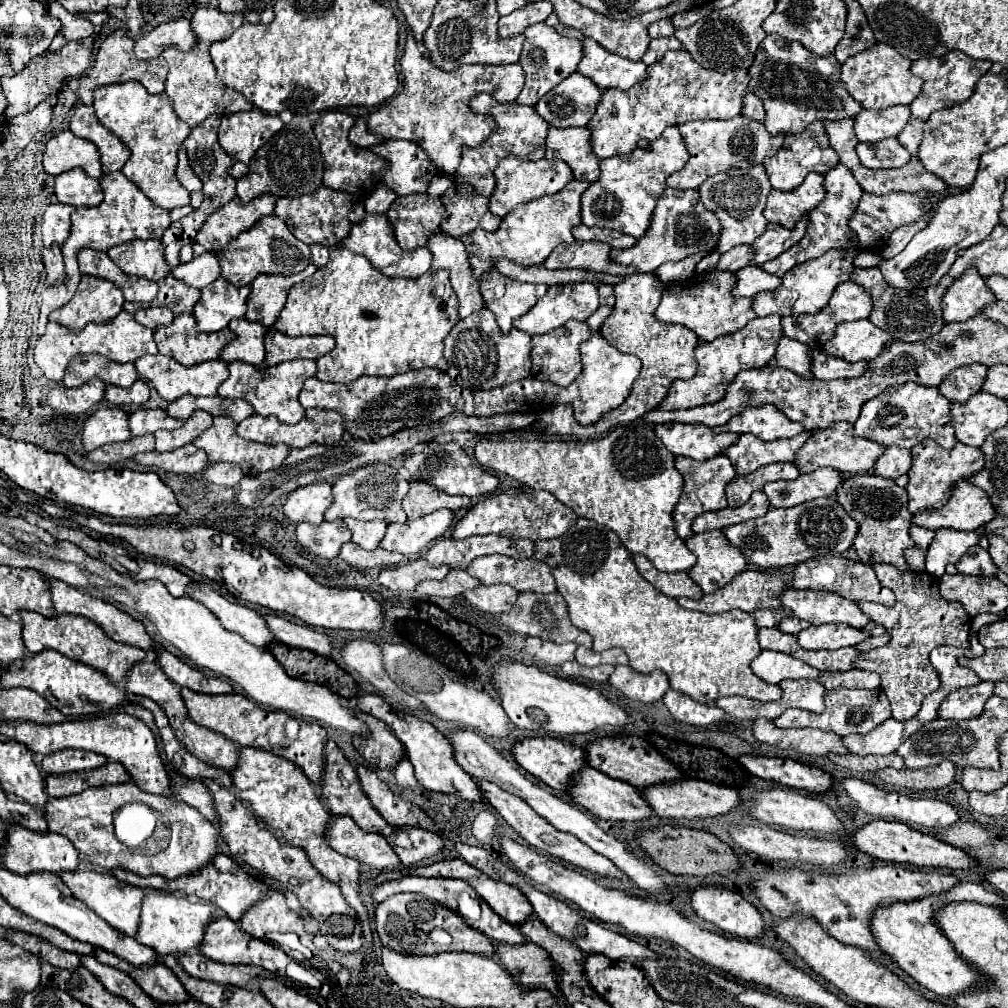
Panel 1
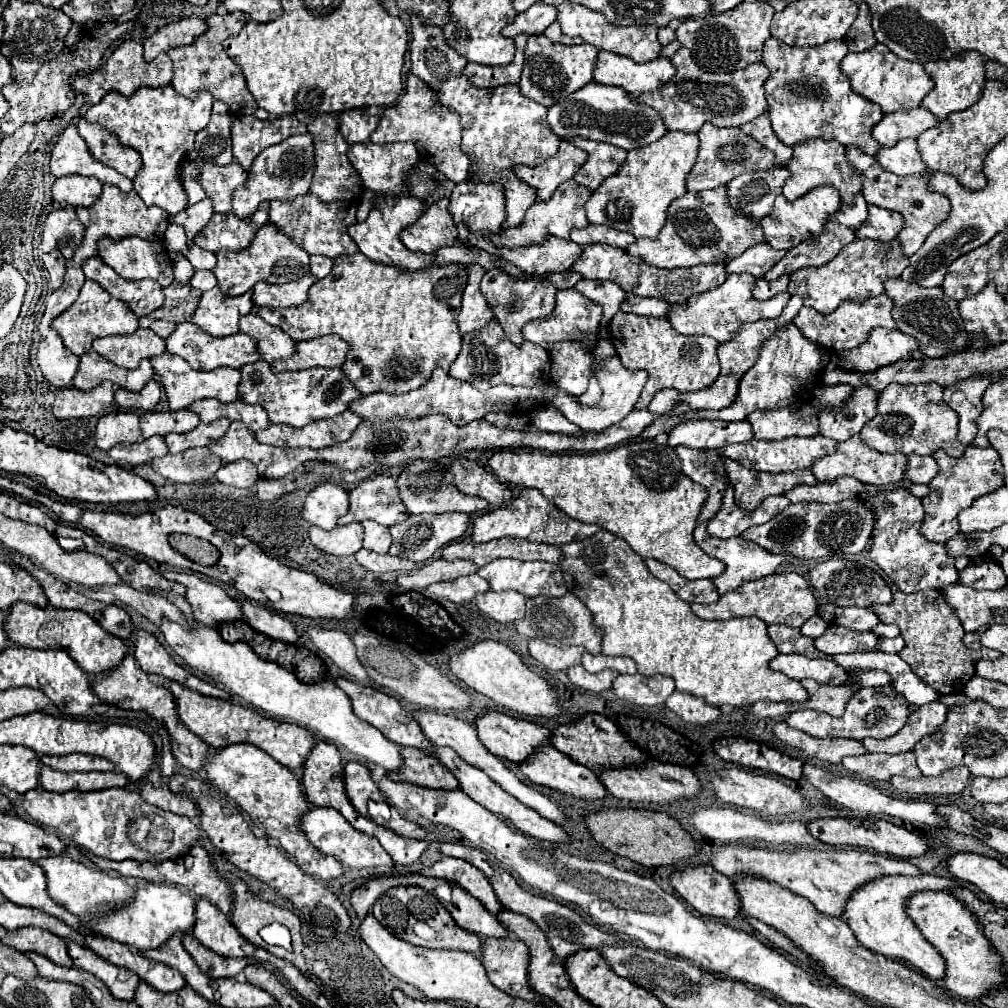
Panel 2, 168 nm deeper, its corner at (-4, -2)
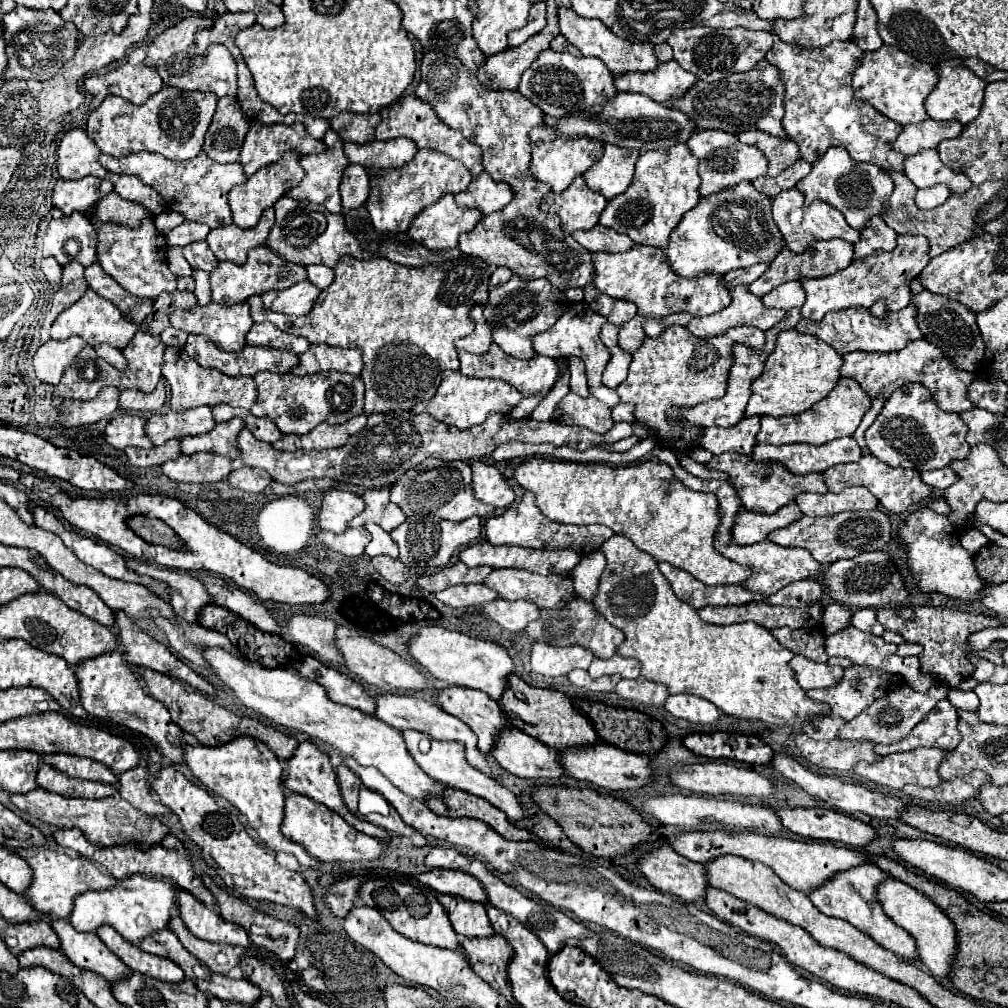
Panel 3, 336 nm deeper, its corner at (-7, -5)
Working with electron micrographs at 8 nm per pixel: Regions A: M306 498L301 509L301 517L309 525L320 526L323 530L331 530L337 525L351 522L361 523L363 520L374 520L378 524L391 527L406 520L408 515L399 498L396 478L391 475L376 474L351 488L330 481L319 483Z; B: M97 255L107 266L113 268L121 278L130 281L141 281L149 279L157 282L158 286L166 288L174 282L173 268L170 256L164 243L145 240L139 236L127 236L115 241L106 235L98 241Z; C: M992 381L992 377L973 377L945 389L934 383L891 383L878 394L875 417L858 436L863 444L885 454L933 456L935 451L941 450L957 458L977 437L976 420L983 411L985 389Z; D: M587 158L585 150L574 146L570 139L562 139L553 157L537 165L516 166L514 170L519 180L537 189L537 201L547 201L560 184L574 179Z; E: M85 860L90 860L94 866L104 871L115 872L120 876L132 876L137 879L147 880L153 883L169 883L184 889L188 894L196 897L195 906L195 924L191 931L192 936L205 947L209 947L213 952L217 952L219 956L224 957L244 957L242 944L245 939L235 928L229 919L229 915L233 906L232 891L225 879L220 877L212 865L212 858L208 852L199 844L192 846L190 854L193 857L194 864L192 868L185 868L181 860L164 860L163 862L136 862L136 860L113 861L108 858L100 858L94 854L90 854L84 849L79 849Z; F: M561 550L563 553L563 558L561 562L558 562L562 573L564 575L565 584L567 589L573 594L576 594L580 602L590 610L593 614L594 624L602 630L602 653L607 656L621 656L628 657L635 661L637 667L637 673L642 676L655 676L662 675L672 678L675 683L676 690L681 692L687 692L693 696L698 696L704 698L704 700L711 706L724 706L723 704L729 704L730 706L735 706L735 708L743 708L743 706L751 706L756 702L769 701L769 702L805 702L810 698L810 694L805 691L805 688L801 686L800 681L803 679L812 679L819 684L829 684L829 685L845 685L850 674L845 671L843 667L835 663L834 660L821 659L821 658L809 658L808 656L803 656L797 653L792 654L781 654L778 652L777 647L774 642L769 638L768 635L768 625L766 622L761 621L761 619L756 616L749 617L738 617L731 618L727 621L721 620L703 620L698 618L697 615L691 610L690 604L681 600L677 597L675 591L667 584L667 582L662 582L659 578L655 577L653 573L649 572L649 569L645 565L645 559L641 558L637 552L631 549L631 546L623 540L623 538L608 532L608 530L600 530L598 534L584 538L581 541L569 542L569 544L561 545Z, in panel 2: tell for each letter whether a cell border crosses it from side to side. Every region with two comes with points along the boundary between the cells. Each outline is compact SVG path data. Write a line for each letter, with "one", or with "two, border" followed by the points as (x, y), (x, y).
A: two, border (349, 488), (347, 491), (348, 510), (336, 521), (338, 524)
B: one
C: two, border (944, 389), (943, 400), (957, 414), (957, 438), (966, 445)
D: one
E: two, border (197, 898), (205, 898), (228, 915)
F: two, border (779, 652), (770, 661), (769, 665), (773, 669), (799, 681)

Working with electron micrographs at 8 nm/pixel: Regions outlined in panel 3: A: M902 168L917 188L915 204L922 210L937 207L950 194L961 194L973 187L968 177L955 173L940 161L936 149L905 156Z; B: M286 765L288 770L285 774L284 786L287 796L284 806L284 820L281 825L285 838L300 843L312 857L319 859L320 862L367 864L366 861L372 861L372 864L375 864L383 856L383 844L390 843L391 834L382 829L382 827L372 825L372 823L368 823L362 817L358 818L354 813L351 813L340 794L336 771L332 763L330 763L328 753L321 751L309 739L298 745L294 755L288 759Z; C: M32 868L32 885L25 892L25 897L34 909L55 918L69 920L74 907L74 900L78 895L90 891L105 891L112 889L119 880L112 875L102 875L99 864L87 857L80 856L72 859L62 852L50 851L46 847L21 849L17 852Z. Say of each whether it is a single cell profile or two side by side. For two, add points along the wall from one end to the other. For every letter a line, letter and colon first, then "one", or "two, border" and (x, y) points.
A: two, border (917, 188), (942, 182), (951, 193)
B: two, border (287, 791), (308, 796), (316, 802), (325, 804), (351, 826), (383, 843)
C: one

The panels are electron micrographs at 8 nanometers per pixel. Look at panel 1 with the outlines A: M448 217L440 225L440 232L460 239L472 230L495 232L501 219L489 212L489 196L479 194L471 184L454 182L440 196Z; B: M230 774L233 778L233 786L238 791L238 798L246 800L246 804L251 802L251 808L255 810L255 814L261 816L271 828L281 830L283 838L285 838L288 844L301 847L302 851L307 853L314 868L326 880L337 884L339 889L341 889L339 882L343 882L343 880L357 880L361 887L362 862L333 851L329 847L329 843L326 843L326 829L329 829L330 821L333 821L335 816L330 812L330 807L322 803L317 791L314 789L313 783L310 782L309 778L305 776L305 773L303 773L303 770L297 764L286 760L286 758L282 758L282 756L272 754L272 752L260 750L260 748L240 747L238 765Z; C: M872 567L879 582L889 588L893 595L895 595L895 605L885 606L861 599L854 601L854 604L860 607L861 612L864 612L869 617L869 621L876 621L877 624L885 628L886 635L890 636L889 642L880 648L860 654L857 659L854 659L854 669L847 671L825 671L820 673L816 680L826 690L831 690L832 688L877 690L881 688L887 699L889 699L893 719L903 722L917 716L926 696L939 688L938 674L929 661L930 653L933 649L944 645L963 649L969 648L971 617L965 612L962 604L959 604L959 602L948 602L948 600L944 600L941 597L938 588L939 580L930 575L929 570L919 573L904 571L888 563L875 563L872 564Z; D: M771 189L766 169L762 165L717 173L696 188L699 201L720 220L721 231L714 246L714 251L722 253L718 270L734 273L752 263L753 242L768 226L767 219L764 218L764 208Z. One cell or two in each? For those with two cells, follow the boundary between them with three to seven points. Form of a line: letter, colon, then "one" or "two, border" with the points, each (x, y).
A: one
B: one
C: two, border (854, 669), (874, 671), (881, 680), (881, 687)
D: two, border (751, 245), (749, 243), (737, 244), (722, 253)

